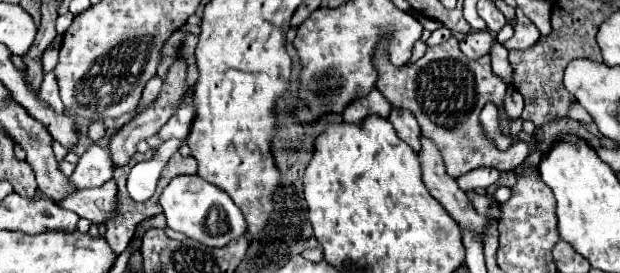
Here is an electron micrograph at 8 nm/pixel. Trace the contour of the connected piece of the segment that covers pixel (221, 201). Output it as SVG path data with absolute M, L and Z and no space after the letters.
M196 174L172 178L160 196L160 204L164 208L166 224L172 230L182 232L192 240L204 242L206 246L224 246L246 232L244 216L230 196Z

